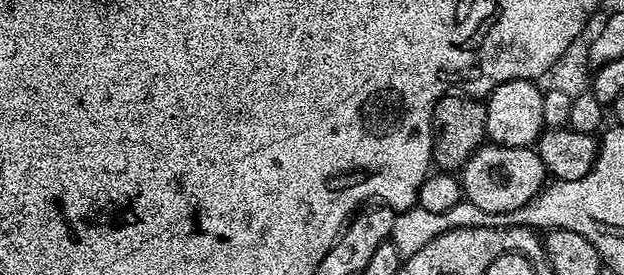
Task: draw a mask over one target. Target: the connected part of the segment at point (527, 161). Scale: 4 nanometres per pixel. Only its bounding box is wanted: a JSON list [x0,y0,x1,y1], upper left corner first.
[461,144,548,214]

